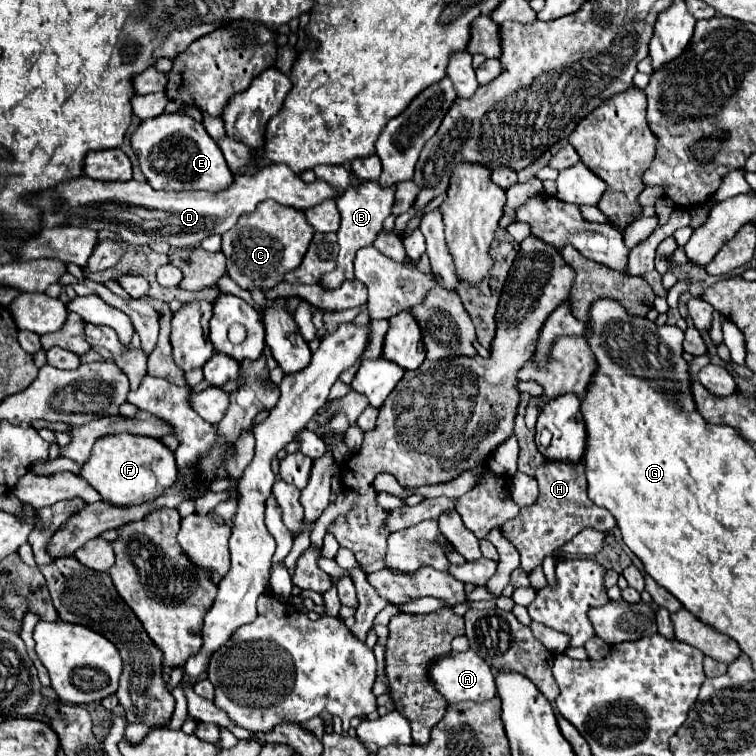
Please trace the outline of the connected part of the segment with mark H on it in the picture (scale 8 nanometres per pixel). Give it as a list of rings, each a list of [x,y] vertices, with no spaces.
[[[583,459],[579,465],[545,461],[543,467],[537,469],[535,479],[539,483],[537,503],[521,509],[519,519],[513,519],[507,527],[503,527],[503,535],[519,549],[521,569],[527,573],[533,571],[537,565],[541,565],[543,557],[551,555],[555,549],[569,543],[581,529],[591,527],[591,529],[597,529],[601,533],[609,533],[617,525],[615,517],[607,509],[599,509],[587,497]]]

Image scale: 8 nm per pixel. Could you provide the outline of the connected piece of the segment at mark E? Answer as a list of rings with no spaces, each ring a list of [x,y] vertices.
[[[163,113],[145,119],[131,135],[131,147],[139,159],[139,169],[155,189],[171,191],[223,191],[233,183],[233,173],[219,145],[209,137],[203,123],[183,113]]]

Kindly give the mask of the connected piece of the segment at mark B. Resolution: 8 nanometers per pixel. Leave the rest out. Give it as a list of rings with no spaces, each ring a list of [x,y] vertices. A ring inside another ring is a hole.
[[[359,181],[357,185],[351,185],[347,189],[347,193],[343,193],[337,199],[337,207],[341,213],[341,227],[337,231],[337,243],[339,243],[339,257],[337,257],[337,269],[323,275],[323,281],[319,281],[319,285],[329,287],[329,289],[337,289],[343,281],[353,279],[353,259],[355,253],[361,247],[367,247],[373,243],[373,239],[377,237],[377,233],[383,229],[383,221],[391,215],[391,207],[393,207],[393,199],[395,199],[395,187],[383,187],[379,181]]]

